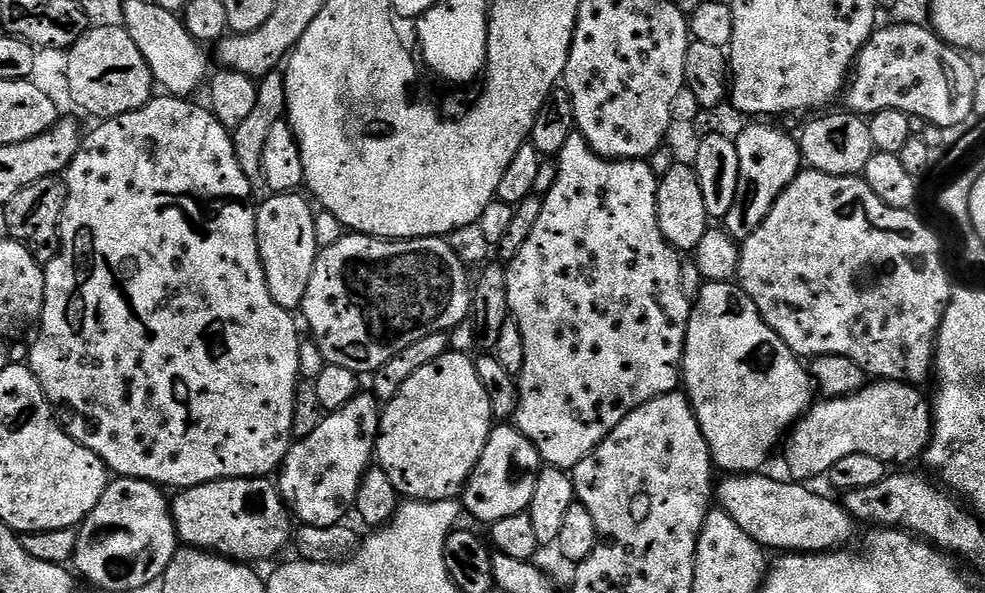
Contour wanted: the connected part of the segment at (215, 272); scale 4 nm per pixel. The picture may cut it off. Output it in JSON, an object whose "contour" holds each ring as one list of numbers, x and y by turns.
{"contour":[[160,94,130,114,97,123,97,128,81,139,78,154,66,170,68,197,60,220,60,252,44,268,46,290,44,312,38,321,40,337,31,341,27,360,48,401,62,416,64,411,68,435,86,446,86,450,98,454,109,473,130,480,149,480,168,490,193,488,208,480,271,477,294,443,294,398,296,385,302,379,299,368,302,336,296,329,292,317,295,315,270,298,256,237,257,205,250,182,242,174,242,166,238,166,232,132,218,122,211,110,192,102]]}

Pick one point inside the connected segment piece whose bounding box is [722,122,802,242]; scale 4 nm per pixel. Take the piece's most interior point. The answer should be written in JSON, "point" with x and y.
{"point":[768,160]}

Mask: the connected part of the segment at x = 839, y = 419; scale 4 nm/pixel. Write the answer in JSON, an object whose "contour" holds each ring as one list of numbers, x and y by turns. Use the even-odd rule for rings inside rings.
{"contour":[[877,379,875,382,865,383,862,390,852,392,849,396,833,396,831,398,824,398,819,402,813,403,808,415,805,416,804,419,801,420,800,423,788,433,786,443,783,445,782,453,784,452,784,460,788,463,789,474,787,473,787,475,796,482,812,482,808,480,814,479,815,476,823,477,834,466,834,462,838,462,840,459,848,457,849,454,870,454,870,458,878,458,883,464,885,464,885,466,892,466,892,464,900,464,896,466,908,466,911,465,908,464,911,460,916,460,919,456,921,459,921,457,927,453,928,444,932,440,933,405,930,403,929,397,927,400,927,398,924,397,920,391,921,389,919,387,910,384,903,384,897,380]]}

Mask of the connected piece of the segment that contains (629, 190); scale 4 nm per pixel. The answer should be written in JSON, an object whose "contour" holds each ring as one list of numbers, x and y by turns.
{"contour":[[579,131,572,132,570,138,566,138,566,146,562,146,555,161,558,178,543,197,542,214,538,214,538,222,534,222,534,230,530,230,530,238,526,238,526,246,518,250,518,254,506,268,508,311,511,319,516,320,522,330,522,342,526,342,526,362,522,362,518,377,520,401,514,417,514,427,526,434,530,442,534,442,541,461,547,467,571,470,609,436,614,426,618,426,618,422,626,418,626,414,638,410,638,406,650,402,655,396,665,396,681,387,684,339,688,333,688,319,692,316,692,304,682,294,681,257,677,249,666,242,658,226,656,199,660,181,650,165,642,160,608,160,605,156,599,156]]}

